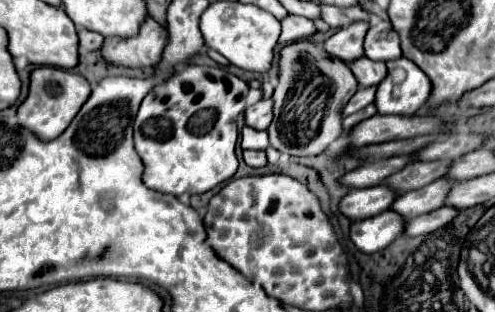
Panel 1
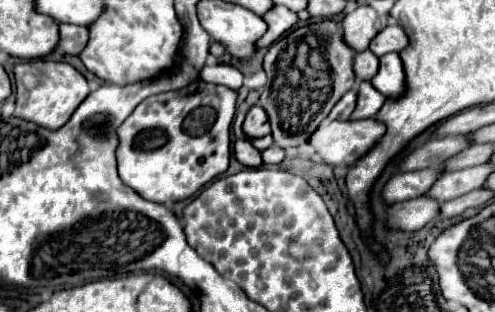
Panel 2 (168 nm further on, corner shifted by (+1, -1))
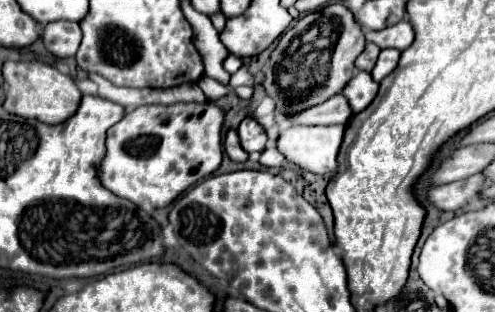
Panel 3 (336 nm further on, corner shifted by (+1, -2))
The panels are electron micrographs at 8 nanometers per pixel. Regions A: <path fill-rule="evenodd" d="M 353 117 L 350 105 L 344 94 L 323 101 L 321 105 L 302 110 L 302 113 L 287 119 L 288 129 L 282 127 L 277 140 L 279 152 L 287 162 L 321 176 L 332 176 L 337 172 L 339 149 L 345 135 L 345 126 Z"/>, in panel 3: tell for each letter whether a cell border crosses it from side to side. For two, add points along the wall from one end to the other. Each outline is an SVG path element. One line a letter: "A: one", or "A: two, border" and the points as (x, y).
A: two, border (290, 124), (326, 125), (339, 123), (345, 125)

